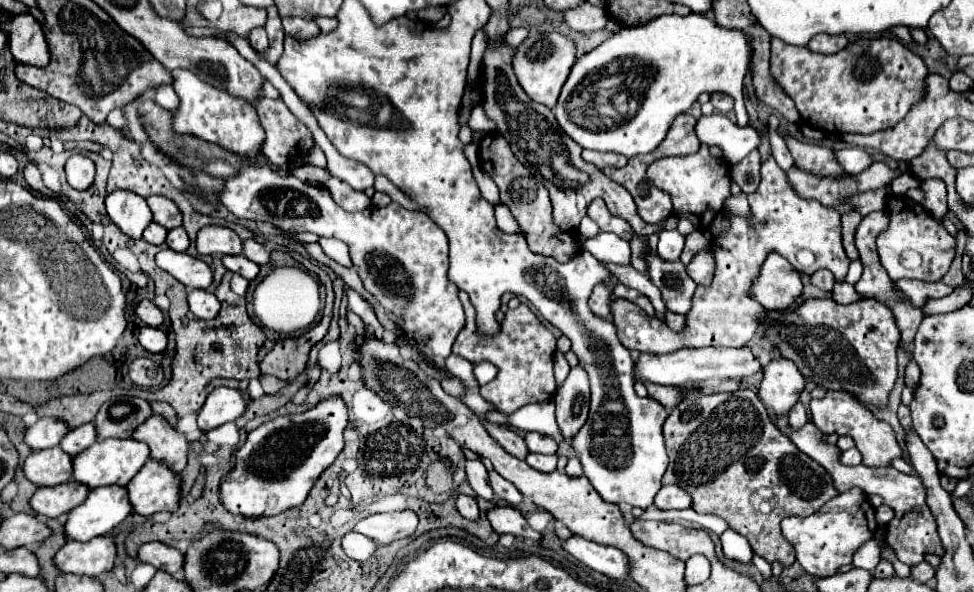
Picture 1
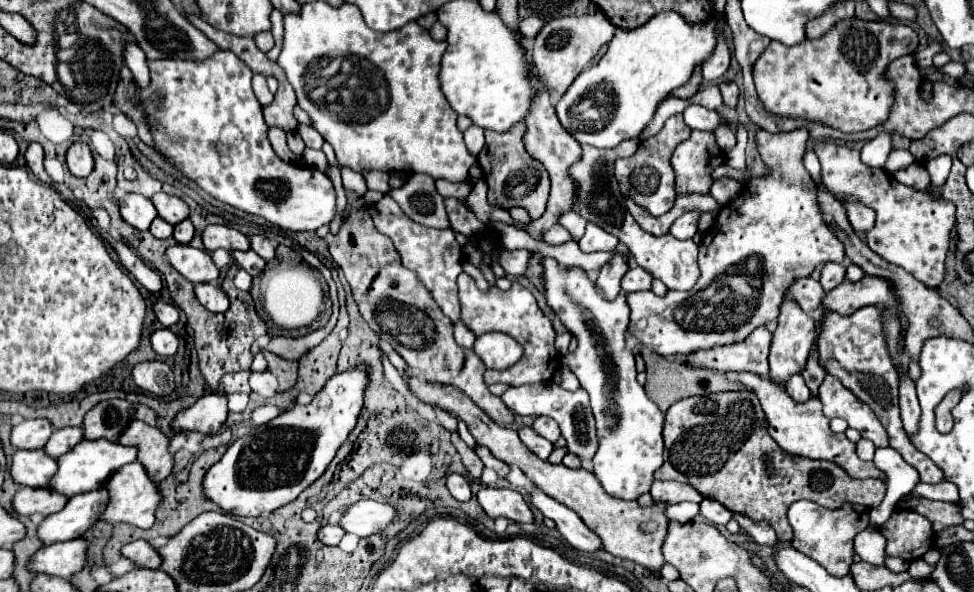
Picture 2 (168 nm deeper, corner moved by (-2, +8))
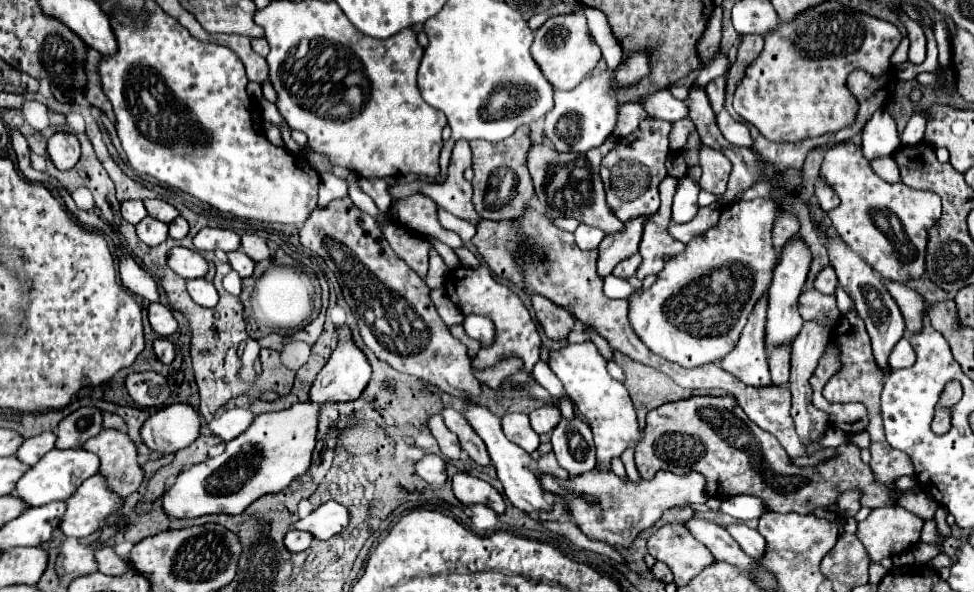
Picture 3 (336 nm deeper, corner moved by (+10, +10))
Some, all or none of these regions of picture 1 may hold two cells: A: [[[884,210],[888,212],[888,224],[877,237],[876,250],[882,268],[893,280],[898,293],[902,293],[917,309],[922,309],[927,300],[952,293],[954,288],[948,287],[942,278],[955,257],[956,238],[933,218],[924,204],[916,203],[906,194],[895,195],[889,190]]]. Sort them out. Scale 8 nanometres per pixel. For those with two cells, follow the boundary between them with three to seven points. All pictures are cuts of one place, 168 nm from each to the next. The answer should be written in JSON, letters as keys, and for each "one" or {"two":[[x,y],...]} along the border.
{"A":{"two":[[942,280],[927,282],[917,278],[904,277],[893,281]]}}

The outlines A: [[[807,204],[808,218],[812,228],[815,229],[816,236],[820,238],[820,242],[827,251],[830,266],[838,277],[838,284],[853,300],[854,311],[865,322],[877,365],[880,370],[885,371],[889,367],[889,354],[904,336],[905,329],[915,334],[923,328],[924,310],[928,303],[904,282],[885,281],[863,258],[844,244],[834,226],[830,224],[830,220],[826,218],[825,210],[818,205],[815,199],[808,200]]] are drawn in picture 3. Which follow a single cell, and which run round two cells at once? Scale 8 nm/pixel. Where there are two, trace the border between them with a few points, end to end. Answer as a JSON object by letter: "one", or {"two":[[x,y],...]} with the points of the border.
{"A":{"two":[[886,281],[886,288],[898,306],[906,327]]}}

